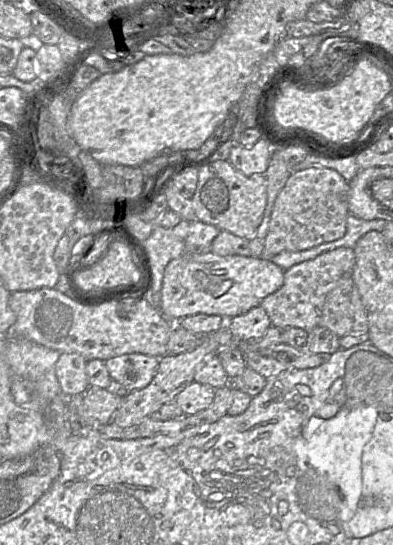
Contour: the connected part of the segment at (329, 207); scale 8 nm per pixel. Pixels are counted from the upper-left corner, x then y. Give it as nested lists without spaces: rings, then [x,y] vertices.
[[[311,167],[291,173],[275,200],[262,257],[271,259],[281,252],[304,251],[342,238],[347,230],[349,215],[348,188],[349,182],[333,169]]]

